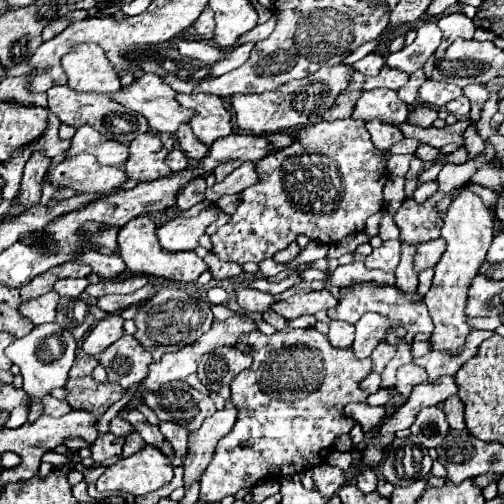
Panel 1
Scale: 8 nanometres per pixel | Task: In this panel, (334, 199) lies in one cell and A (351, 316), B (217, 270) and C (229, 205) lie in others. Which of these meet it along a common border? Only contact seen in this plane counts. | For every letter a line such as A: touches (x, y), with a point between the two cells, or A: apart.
A: apart
B: touches (226, 260)
C: touches (237, 205)

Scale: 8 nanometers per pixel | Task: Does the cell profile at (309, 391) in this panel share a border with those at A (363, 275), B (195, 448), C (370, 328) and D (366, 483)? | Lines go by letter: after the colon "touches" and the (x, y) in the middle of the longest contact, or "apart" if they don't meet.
A: apart
B: touches (221, 438)
C: touches (356, 356)
D: apart

